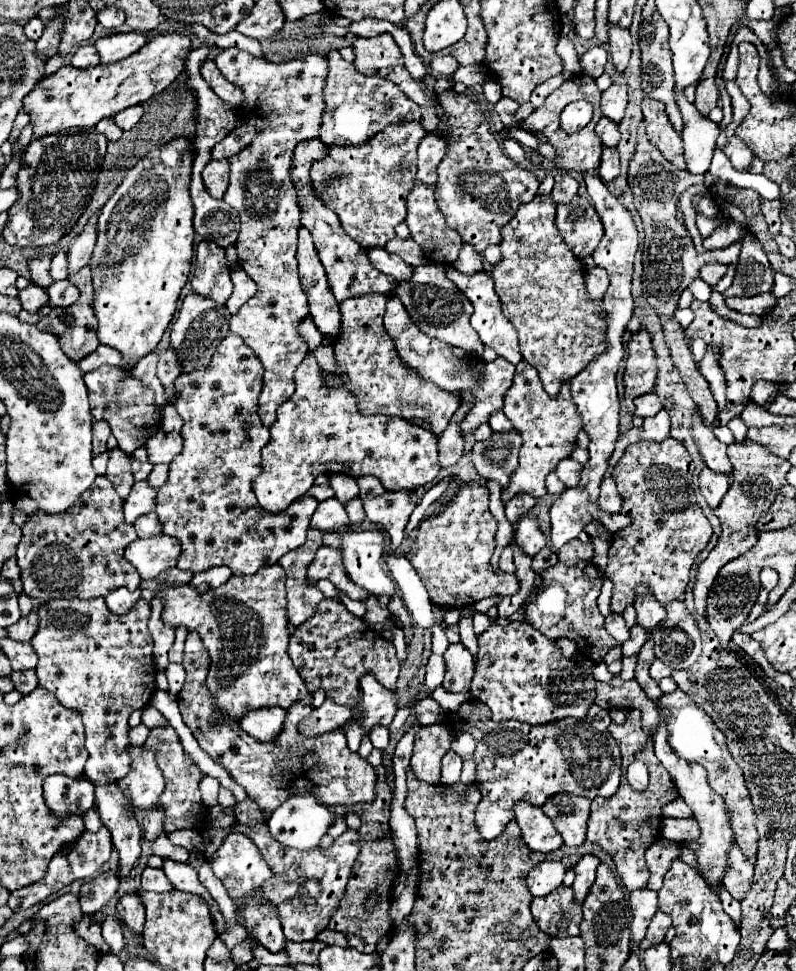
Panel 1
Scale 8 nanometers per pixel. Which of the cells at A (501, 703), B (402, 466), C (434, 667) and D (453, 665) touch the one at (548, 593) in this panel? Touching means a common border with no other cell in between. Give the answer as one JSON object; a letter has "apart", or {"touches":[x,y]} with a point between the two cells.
{"A":{"touches":[539,631]},"B":"apart","C":"apart","D":"apart"}

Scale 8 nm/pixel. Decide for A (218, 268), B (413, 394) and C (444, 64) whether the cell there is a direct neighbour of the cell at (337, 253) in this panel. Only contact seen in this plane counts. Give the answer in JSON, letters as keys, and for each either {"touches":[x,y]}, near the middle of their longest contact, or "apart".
{"A":"apart","B":{"touches":[363,294]},"C":"apart"}

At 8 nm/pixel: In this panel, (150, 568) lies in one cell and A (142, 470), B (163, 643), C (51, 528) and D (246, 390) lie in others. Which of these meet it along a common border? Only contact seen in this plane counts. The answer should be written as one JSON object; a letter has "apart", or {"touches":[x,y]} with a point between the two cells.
{"A":"apart","B":"apart","C":{"touches":[129,561]},"D":{"touches":[179,545]}}

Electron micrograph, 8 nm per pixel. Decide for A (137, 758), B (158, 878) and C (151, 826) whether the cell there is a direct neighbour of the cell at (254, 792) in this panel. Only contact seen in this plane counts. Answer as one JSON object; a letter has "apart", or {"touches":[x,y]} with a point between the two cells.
{"A":"apart","B":"apart","C":"apart"}

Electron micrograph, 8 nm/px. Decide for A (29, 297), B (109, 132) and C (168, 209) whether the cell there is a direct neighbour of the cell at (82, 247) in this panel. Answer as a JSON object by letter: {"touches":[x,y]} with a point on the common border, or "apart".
{"A":"apart","B":"apart","C":{"touches":[95,238]}}

